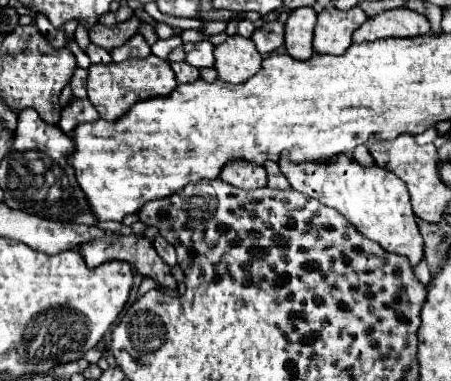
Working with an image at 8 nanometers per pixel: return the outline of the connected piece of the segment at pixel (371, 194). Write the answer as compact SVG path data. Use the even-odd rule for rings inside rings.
M280 155L280 171L286 175L286 179L290 181L290 185L296 189L296 191L302 191L306 193L308 197L314 197L318 199L320 203L328 205L328 207L336 207L338 211L342 211L344 215L348 215L348 221L358 227L358 231L362 235L366 235L368 239L374 239L376 243L380 243L386 251L392 251L392 253L400 253L400 255L406 255L414 265L418 265L418 261L422 259L422 235L418 231L418 225L416 225L416 215L412 211L412 205L410 205L410 197L408 197L408 191L406 191L406 183L400 181L392 171L388 171L386 167L380 167L380 165L370 165L370 167L362 167L358 161L352 159L352 155L334 155L330 159L324 159L324 161L304 161L304 163L292 163L288 159L288 155Z

